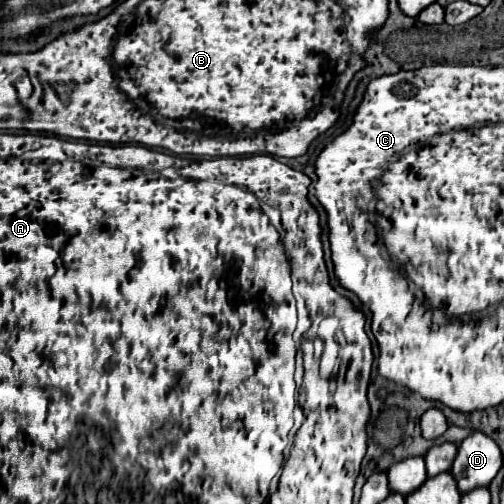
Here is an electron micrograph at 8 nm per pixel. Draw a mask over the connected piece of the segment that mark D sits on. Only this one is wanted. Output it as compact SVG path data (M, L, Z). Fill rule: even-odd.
M473 432L457 446L457 456L449 472L459 482L459 492L467 494L473 488L489 486L501 466L503 458L497 444L489 436Z

